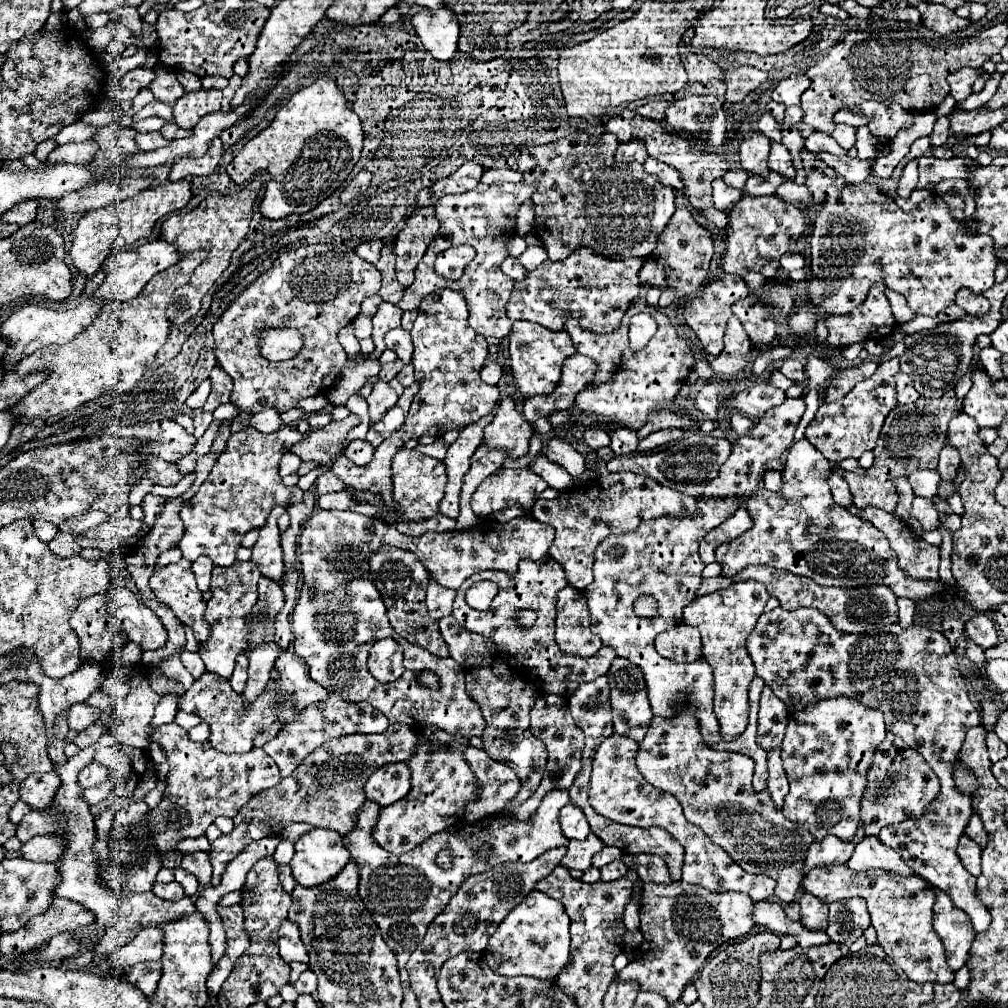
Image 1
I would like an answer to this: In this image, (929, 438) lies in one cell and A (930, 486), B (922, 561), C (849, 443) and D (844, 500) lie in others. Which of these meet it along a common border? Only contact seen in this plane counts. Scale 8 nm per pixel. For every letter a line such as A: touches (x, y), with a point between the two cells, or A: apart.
A: touches (921, 469)
B: touches (878, 508)
C: touches (882, 426)
D: touches (848, 489)

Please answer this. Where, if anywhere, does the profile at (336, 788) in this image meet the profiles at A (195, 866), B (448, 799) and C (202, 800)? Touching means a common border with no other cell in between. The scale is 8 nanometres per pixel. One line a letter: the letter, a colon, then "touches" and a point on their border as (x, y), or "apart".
A: touches (211, 866)
B: touches (416, 746)
C: touches (256, 795)

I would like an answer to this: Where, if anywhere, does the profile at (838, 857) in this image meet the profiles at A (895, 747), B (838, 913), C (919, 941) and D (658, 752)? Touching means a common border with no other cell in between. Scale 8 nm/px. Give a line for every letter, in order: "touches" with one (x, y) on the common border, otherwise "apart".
A: touches (864, 829)
B: apart
C: touches (826, 866)
D: touches (806, 855)

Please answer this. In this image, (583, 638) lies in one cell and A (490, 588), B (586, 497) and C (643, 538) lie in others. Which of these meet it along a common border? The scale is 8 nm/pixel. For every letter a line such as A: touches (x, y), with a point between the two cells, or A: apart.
A: apart
B: touches (575, 588)
C: touches (589, 619)

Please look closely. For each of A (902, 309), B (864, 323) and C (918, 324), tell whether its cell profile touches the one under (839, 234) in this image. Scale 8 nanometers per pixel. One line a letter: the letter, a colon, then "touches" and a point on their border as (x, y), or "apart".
A: touches (904, 298)
B: touches (862, 301)
C: touches (927, 315)

